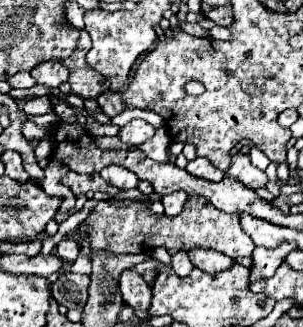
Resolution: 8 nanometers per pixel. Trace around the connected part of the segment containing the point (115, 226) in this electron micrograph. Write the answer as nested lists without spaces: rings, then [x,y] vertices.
[[[191,196],[185,202],[183,212],[175,218],[167,218],[165,214],[163,216],[153,214],[149,210],[149,204],[131,204],[127,208],[117,208],[101,200],[95,206],[95,210],[87,216],[87,220],[79,226],[77,236],[89,240],[93,254],[99,250],[105,250],[109,254],[141,254],[145,250],[163,246],[169,254],[191,248],[209,248],[229,258],[241,258],[251,256],[255,248],[253,240],[243,232],[239,224],[239,214],[219,212],[215,210],[215,206],[211,206],[211,202],[195,196]]]

